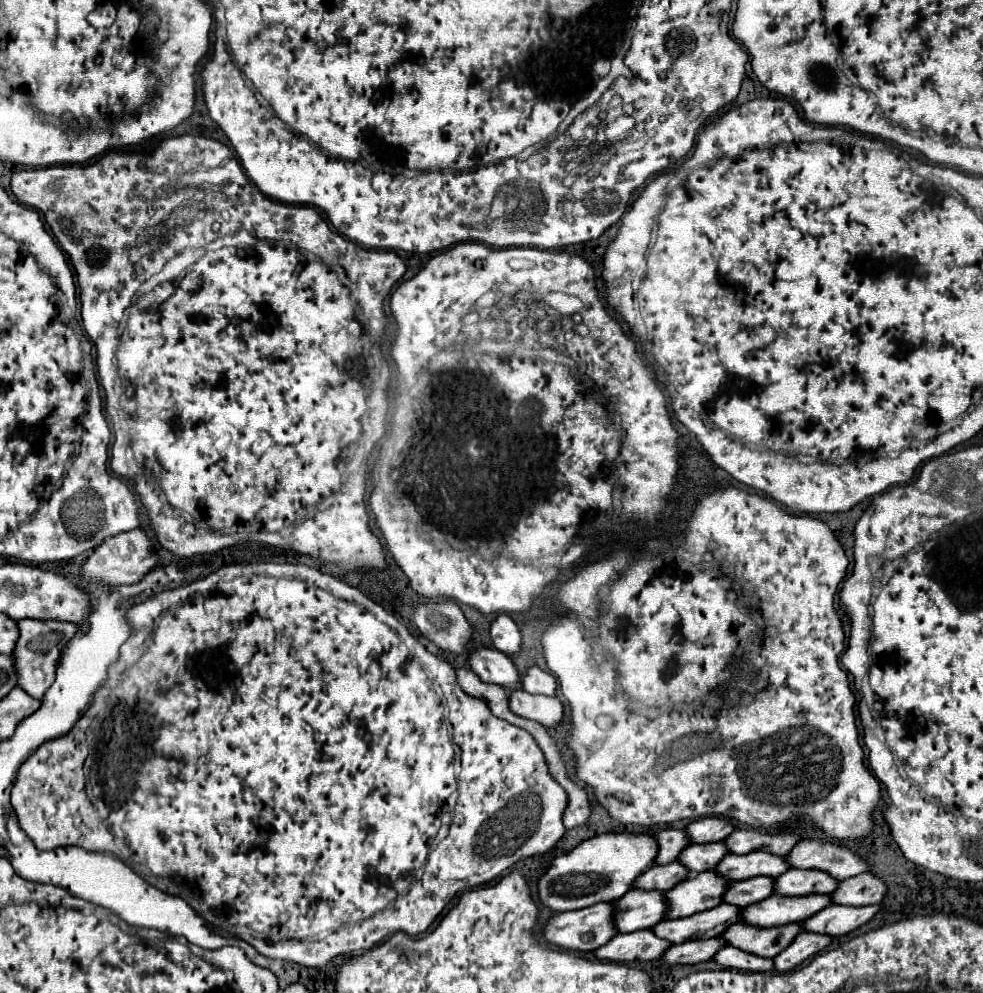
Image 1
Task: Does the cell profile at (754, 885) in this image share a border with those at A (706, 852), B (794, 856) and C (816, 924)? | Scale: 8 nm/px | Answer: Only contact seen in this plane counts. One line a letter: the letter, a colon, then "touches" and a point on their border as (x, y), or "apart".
A: apart
B: apart
C: apart

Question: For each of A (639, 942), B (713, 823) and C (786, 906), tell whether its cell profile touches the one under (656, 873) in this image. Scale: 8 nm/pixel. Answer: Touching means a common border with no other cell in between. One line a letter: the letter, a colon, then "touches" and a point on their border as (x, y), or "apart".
A: apart
B: apart
C: apart

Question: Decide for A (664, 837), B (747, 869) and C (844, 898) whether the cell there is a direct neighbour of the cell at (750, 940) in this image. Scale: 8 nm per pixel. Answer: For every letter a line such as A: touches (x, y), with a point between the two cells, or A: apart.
A: apart
B: apart
C: apart

